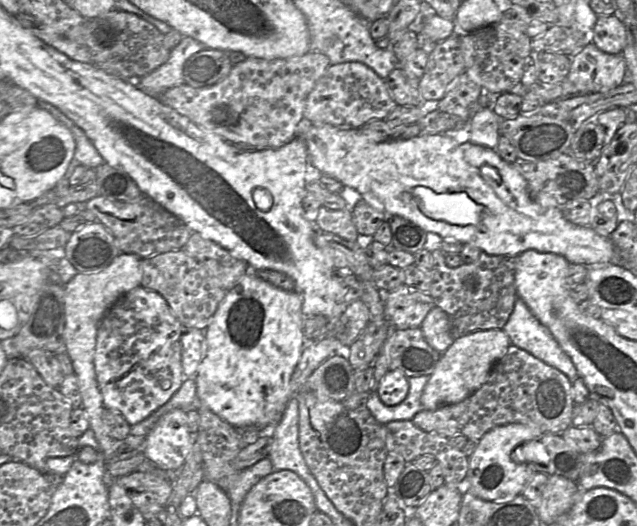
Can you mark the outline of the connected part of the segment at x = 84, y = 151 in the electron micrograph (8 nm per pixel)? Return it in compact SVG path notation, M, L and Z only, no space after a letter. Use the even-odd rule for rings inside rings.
M39 99L38 107L48 111L56 120L65 125L71 131L76 143L74 153L75 161L87 168L92 169L96 169L105 163L103 157L97 151L90 139L86 136L84 131L70 118L68 118L61 110L52 104Z

